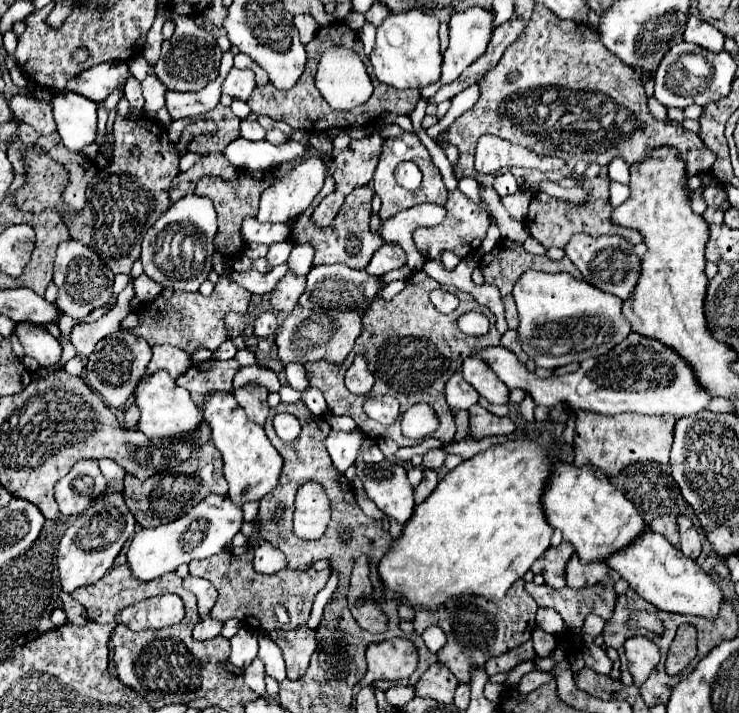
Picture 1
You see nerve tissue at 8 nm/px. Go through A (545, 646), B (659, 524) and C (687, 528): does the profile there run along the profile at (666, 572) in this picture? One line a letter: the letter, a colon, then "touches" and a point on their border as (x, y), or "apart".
A: apart
B: touches (664, 537)
C: touches (686, 555)

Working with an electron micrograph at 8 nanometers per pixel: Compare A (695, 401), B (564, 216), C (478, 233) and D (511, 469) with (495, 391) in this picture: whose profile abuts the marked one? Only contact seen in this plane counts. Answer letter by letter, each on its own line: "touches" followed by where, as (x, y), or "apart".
A: touches (492, 370)
B: apart
C: apart
D: apart

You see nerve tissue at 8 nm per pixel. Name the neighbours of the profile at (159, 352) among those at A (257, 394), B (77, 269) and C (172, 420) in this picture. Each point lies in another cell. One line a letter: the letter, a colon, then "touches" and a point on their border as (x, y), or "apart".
A: apart
B: apart
C: touches (163, 369)

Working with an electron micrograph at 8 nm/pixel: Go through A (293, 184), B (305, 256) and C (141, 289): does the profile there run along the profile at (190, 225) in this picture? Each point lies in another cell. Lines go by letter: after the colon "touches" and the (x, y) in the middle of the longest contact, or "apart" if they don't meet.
A: apart
B: apart
C: touches (153, 280)

